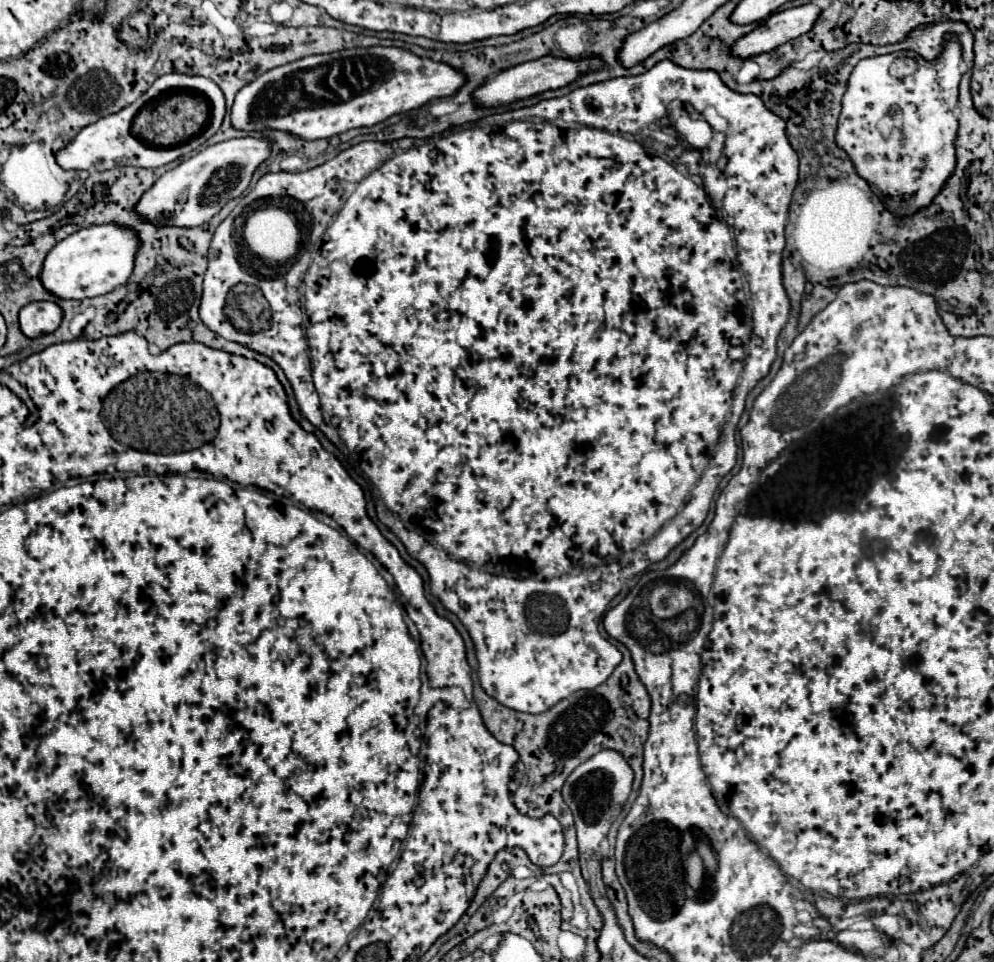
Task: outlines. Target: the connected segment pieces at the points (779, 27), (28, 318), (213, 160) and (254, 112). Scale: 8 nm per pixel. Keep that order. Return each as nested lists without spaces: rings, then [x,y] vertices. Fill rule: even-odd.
[[[813,3],[773,13],[765,21],[761,21],[757,29],[747,33],[747,37],[739,37],[731,53],[735,53],[735,57],[739,59],[751,59],[755,55],[773,51],[779,45],[807,33],[813,27],[819,13],[821,9]]]
[[[37,301],[29,303],[19,311],[19,327],[21,333],[29,339],[53,333],[61,323],[63,311],[53,301]]]
[[[253,137],[231,139],[205,147],[193,157],[181,161],[175,169],[163,173],[155,185],[147,189],[147,193],[143,193],[143,197],[135,203],[135,213],[143,217],[143,221],[159,227],[199,227],[247,189],[257,165],[269,157],[269,149],[271,147],[267,139]]]
[[[367,47],[367,49],[345,49],[327,55],[309,55],[299,61],[275,67],[255,81],[245,85],[237,95],[231,107],[231,123],[239,131],[265,131],[279,129],[293,137],[303,137],[305,141],[327,139],[339,133],[345,133],[355,127],[373,127],[395,113],[405,113],[417,107],[423,107],[431,99],[449,97],[461,85],[465,77],[461,71],[445,63],[437,63],[431,59],[417,57],[399,47]]]

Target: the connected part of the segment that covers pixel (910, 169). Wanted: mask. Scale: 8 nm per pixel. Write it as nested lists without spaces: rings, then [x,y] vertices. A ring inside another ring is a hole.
[[[947,41],[947,43],[945,43],[945,51],[943,51],[941,57],[937,57],[935,61],[925,61],[925,59],[921,59],[914,51],[901,51],[891,53],[891,55],[861,59],[861,61],[855,65],[855,69],[853,69],[853,73],[851,73],[851,77],[849,77],[847,91],[845,91],[845,95],[843,95],[843,109],[841,109],[841,115],[839,115],[837,137],[835,137],[835,139],[837,139],[837,145],[847,151],[847,155],[851,157],[855,169],[857,169],[857,173],[859,173],[871,187],[877,187],[875,193],[879,191],[879,193],[883,195],[883,199],[885,199],[883,203],[889,205],[887,209],[893,211],[893,213],[897,213],[897,215],[911,215],[911,213],[915,213],[917,209],[929,205],[929,203],[933,201],[933,197],[941,191],[941,187],[943,187],[943,183],[947,181],[947,177],[949,177],[949,175],[953,173],[953,169],[955,169],[955,133],[957,133],[957,117],[955,117],[953,111],[955,111],[955,107],[957,107],[957,93],[959,93],[957,87],[959,87],[959,79],[961,79],[961,45],[955,43],[955,41]],[[901,56],[914,58],[919,67],[917,67],[917,71],[915,71],[913,75],[903,77],[903,79],[895,79],[895,77],[889,75],[889,65],[891,65],[896,58]]]

